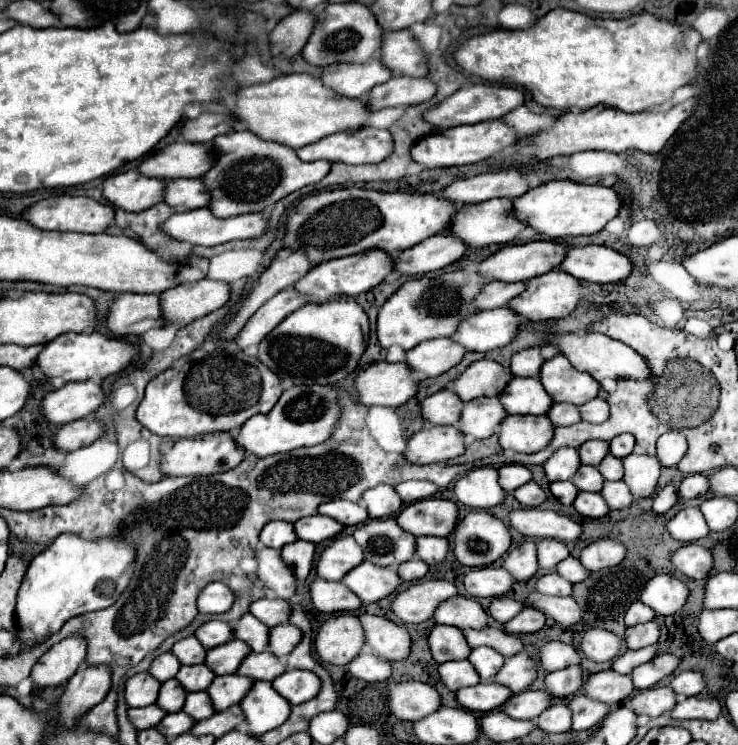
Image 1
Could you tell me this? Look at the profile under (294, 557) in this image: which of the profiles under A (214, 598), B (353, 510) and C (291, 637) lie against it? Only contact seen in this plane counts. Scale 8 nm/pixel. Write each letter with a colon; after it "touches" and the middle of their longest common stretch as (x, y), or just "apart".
A: apart
B: apart
C: apart

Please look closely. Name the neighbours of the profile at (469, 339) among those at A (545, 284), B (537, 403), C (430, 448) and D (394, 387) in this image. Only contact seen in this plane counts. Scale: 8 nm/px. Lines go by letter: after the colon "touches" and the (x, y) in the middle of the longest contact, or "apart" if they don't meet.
A: touches (513, 311)
B: apart
C: apart
D: apart

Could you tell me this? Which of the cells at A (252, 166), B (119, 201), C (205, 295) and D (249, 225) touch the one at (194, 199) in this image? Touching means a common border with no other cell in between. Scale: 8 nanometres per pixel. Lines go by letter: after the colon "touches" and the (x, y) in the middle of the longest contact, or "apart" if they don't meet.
A: touches (207, 189)
B: touches (162, 191)
C: apart
D: touches (197, 208)

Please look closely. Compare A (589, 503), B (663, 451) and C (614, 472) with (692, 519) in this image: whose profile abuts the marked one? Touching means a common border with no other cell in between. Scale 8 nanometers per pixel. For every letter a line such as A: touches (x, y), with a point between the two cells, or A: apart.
A: apart
B: apart
C: apart

